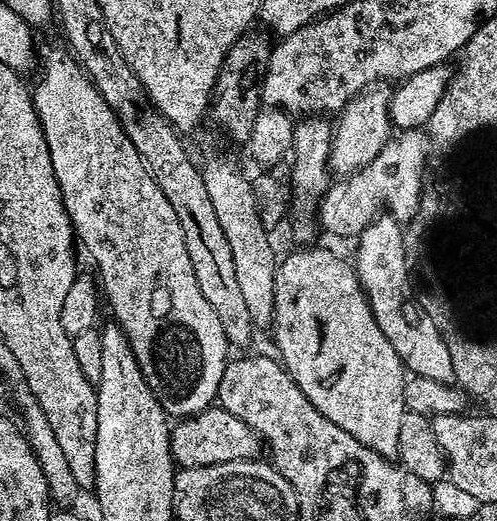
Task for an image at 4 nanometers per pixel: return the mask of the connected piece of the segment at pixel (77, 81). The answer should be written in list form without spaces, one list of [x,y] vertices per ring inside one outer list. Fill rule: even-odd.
[[[64,47],[61,48],[53,48],[46,54],[41,64],[41,77],[31,91],[65,209],[73,223],[76,239],[85,243],[86,250],[97,263],[96,275],[104,297],[106,294],[109,298],[112,319],[125,331],[145,381],[157,395],[165,415],[170,418],[194,416],[217,400],[225,365],[231,359],[229,339],[223,334],[215,310],[211,310],[211,302],[207,302],[203,290],[199,290],[187,254],[183,226],[179,226],[171,202],[167,202],[163,190],[159,190],[139,150],[135,150],[131,138],[127,138],[111,106],[107,106],[89,75]]]

